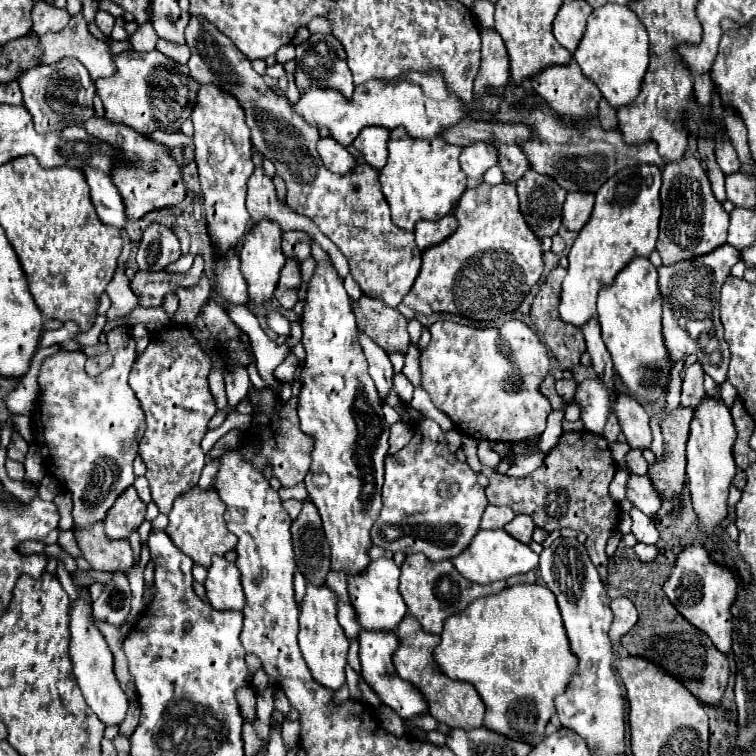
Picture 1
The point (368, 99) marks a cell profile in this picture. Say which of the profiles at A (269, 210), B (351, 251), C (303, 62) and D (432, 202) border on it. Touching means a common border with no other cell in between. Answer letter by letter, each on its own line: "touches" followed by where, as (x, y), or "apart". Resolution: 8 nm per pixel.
A: apart
B: touches (301, 116)
C: touches (333, 89)
D: touches (410, 134)

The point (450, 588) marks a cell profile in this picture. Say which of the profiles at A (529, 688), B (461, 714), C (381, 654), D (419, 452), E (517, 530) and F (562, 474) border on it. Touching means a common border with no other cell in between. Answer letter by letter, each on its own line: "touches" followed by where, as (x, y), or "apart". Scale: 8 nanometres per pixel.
A: touches (468, 605)
B: touches (421, 625)
C: apart
D: touches (427, 557)
E: apart
F: apart

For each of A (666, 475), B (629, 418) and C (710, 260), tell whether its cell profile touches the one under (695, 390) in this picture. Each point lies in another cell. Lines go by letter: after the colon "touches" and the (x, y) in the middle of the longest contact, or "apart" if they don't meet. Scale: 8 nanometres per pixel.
A: touches (687, 406)
B: apart
C: touches (701, 365)

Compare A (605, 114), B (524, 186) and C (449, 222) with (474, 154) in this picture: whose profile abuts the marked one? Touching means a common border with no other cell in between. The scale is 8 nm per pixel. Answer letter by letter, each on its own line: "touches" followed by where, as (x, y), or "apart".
A: apart
B: apart
C: apart

